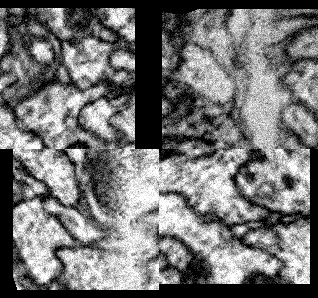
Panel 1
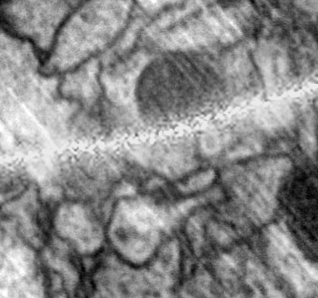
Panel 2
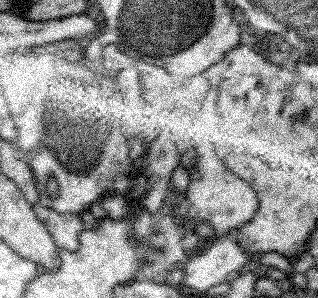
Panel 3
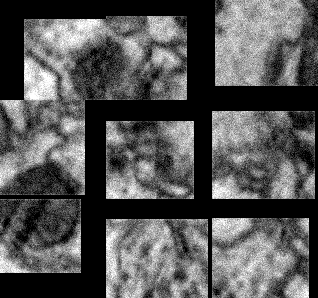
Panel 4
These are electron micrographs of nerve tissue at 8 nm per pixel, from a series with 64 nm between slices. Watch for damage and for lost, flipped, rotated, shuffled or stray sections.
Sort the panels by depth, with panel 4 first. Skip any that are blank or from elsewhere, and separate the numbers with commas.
4, 3, 2, 1

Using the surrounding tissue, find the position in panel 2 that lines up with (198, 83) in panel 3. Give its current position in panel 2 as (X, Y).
(254, 215)

